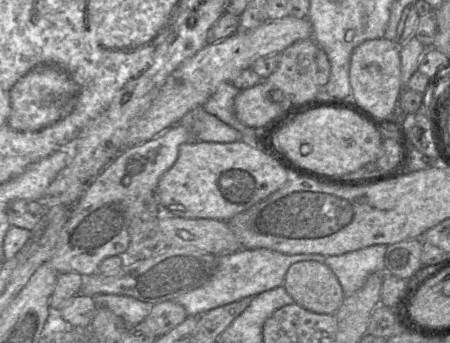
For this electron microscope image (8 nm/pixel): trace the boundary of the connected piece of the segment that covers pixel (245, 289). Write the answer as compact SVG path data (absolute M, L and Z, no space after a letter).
M267 248L241 249L218 257L217 272L206 284L173 300L183 306L188 316L200 316L211 309L283 286L286 273L293 263L300 261L324 263L327 258L321 254L288 255Z

